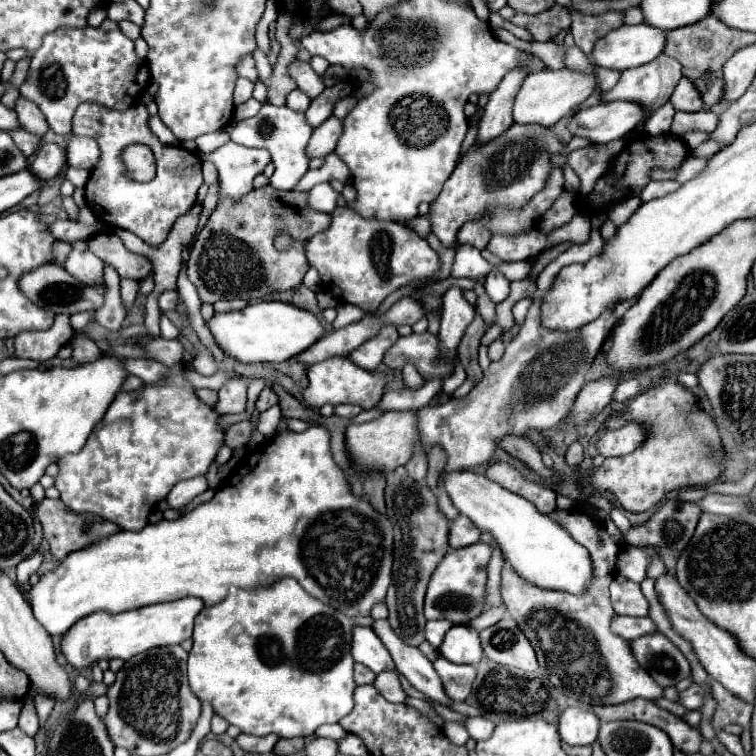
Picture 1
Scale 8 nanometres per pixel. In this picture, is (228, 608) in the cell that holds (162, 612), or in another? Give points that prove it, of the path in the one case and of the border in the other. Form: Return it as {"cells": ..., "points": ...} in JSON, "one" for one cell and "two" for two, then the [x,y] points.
{"cells":"two","points":[[192,639],[195,619],[197,618],[197,615],[199,615],[199,613],[204,609],[204,607]]}

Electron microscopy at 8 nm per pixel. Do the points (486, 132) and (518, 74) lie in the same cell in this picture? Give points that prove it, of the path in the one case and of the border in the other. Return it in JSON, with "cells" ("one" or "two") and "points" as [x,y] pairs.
{"cells":"one","points":[[488,120]]}

